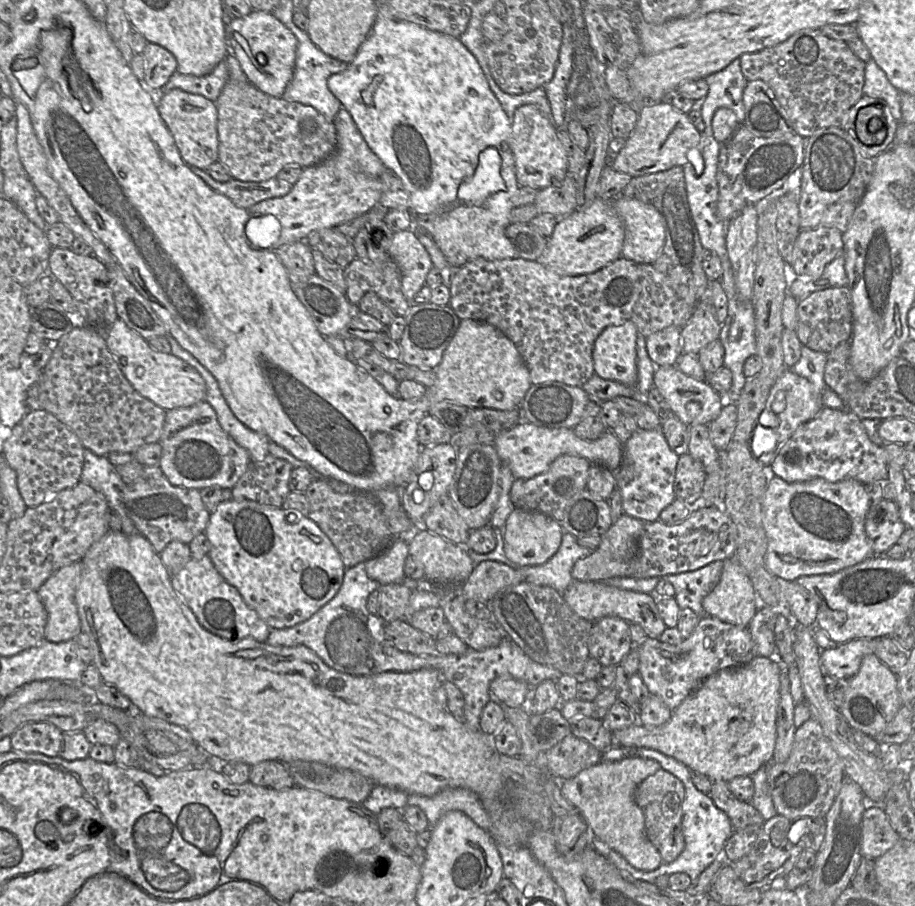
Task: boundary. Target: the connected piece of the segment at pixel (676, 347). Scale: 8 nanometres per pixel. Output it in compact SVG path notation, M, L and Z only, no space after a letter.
M670 326L651 334L646 348L656 367L675 366L683 354L681 328Z

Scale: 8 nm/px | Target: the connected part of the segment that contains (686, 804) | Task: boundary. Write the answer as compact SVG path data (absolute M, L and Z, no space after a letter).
M613 745L602 753L601 762L619 761L625 757L633 756L657 761L662 769L672 773L684 785L685 799L683 802L682 833L685 839L685 847L674 861L670 863L662 862L658 868L650 871L639 870L631 866L620 854L593 835L592 847L611 862L620 872L627 872L637 880L654 883L654 880L659 875L665 874L670 876L676 872L683 872L689 875L692 881L695 881L710 864L723 856L724 845L734 833L730 819L725 812L714 804L710 796L702 793L695 787L692 781L691 771L686 765L657 750L649 748L625 748L619 745Z

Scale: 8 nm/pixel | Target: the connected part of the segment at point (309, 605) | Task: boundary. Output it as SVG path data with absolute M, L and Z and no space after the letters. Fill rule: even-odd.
M231 499L229 501L223 501L218 504L213 512L211 512L209 523L205 529L205 534L210 542L209 557L211 558L216 570L230 585L238 590L245 603L254 609L259 617L271 629L289 628L308 620L336 595L342 585L346 568L339 552L327 535L314 521L303 516L295 509L282 509L281 507L275 508L250 500L236 501ZM288 514L294 514L296 521L293 523L287 522Z

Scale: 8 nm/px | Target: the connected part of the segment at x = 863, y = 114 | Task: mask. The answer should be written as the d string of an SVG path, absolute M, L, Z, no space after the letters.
M875 107L861 109L856 118L856 133L859 140L867 145L880 145L887 136L884 113Z

